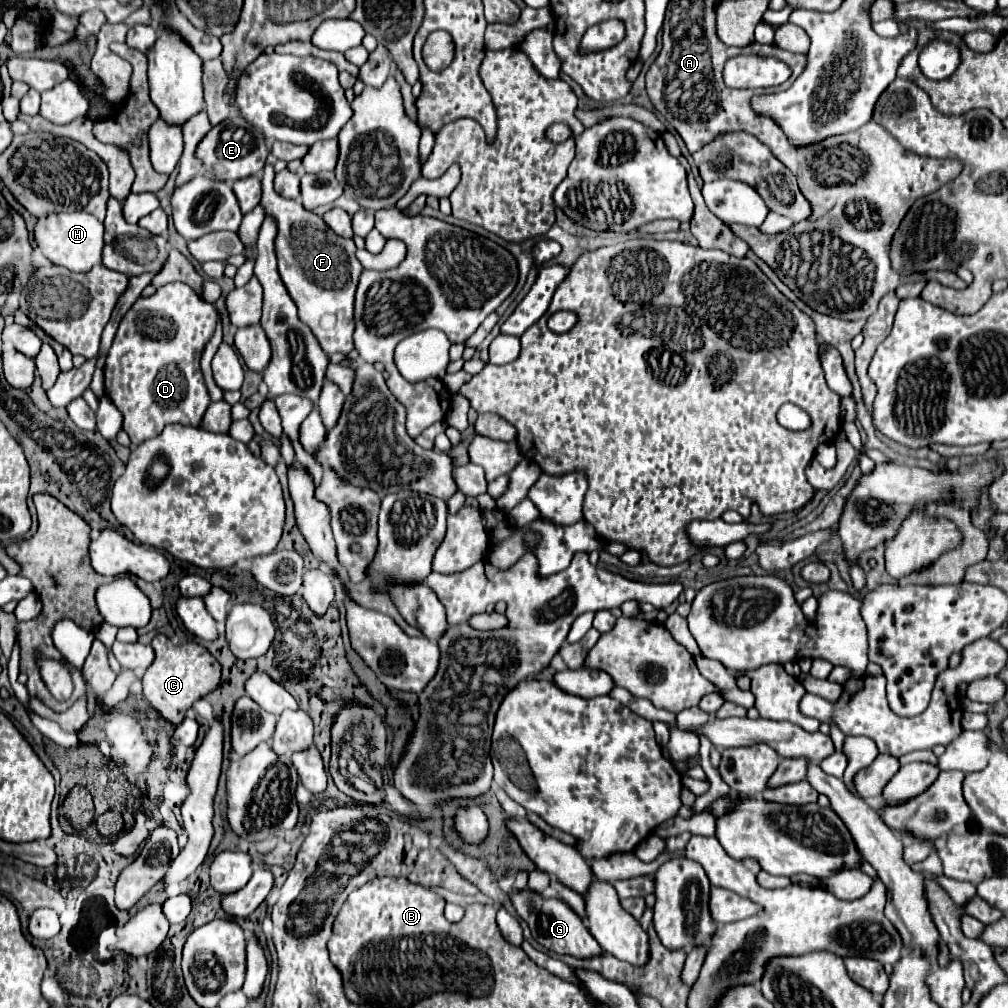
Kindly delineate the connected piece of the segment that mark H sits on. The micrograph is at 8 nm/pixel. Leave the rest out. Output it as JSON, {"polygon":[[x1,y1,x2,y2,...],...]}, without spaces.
{"polygon":[[58,212,38,218,34,226,34,242,44,252,44,256,58,266,64,266,72,272,86,272,92,266,102,262,102,240,104,226,100,220,86,212]]}

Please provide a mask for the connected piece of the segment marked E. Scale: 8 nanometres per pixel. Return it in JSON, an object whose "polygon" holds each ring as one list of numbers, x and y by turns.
{"polygon":[[232,114,228,120,214,126,204,136,204,140,198,144,198,150,196,150,196,158,200,158,204,162,204,168,212,170,218,180,228,182,228,184,236,182,240,178,248,178,248,176,262,172,262,168,266,166,268,154,270,154,270,150,266,146,264,134,258,128,250,126,238,114]]}

